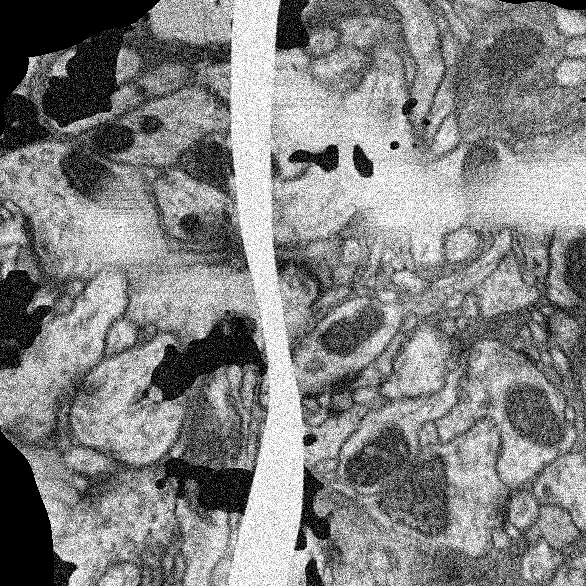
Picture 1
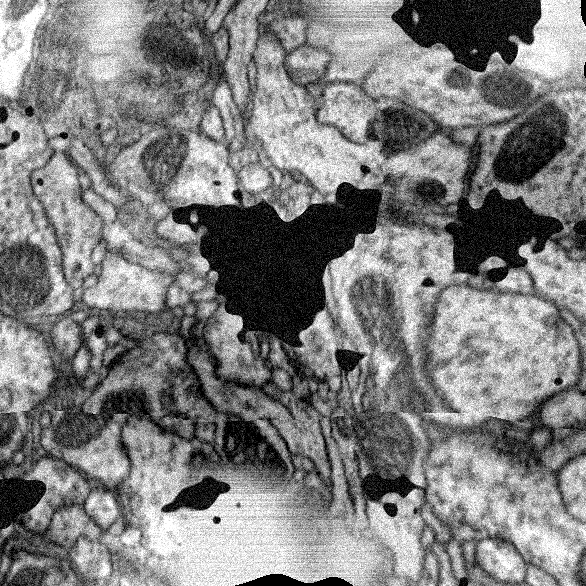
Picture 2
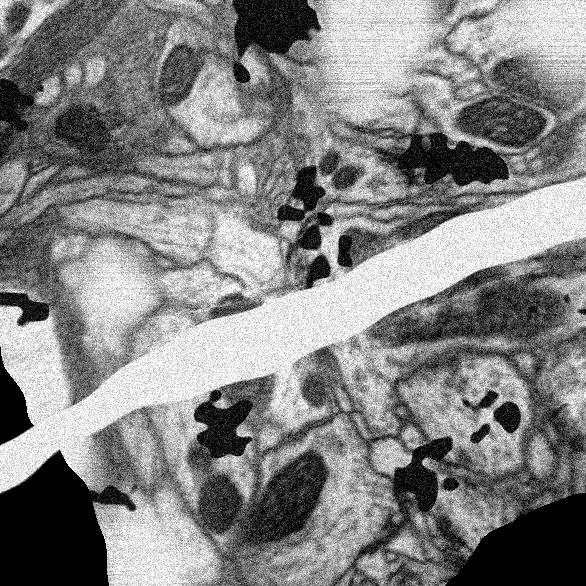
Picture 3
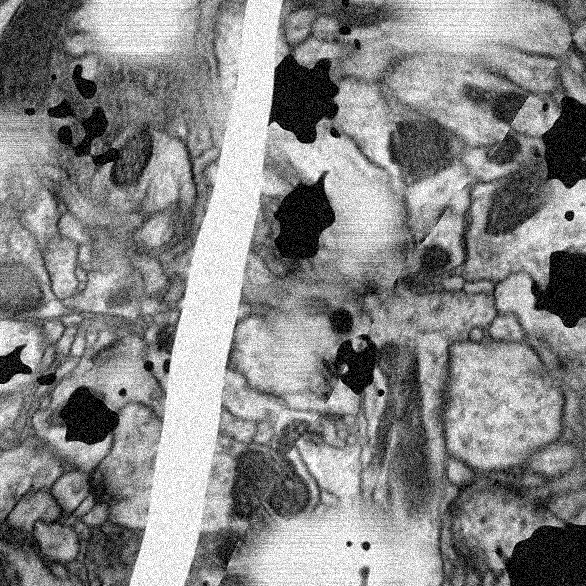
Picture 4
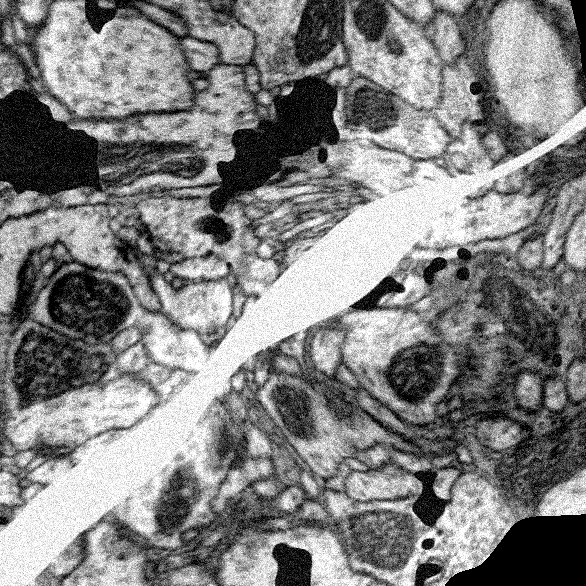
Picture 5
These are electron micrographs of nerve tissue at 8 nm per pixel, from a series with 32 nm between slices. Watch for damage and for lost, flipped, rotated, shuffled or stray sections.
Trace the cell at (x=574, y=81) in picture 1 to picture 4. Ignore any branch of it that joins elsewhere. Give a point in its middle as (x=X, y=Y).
(x=87, y=69)

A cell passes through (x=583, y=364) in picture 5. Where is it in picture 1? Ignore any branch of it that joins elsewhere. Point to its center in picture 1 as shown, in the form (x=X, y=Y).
(x=577, y=24)

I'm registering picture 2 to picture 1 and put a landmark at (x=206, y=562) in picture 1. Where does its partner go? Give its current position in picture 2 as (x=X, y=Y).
(x=395, y=538)

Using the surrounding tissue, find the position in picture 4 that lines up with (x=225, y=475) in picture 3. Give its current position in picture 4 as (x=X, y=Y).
(x=493, y=117)

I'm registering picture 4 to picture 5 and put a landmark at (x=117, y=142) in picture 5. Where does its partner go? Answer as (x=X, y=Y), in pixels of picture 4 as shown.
(x=422, y=419)

